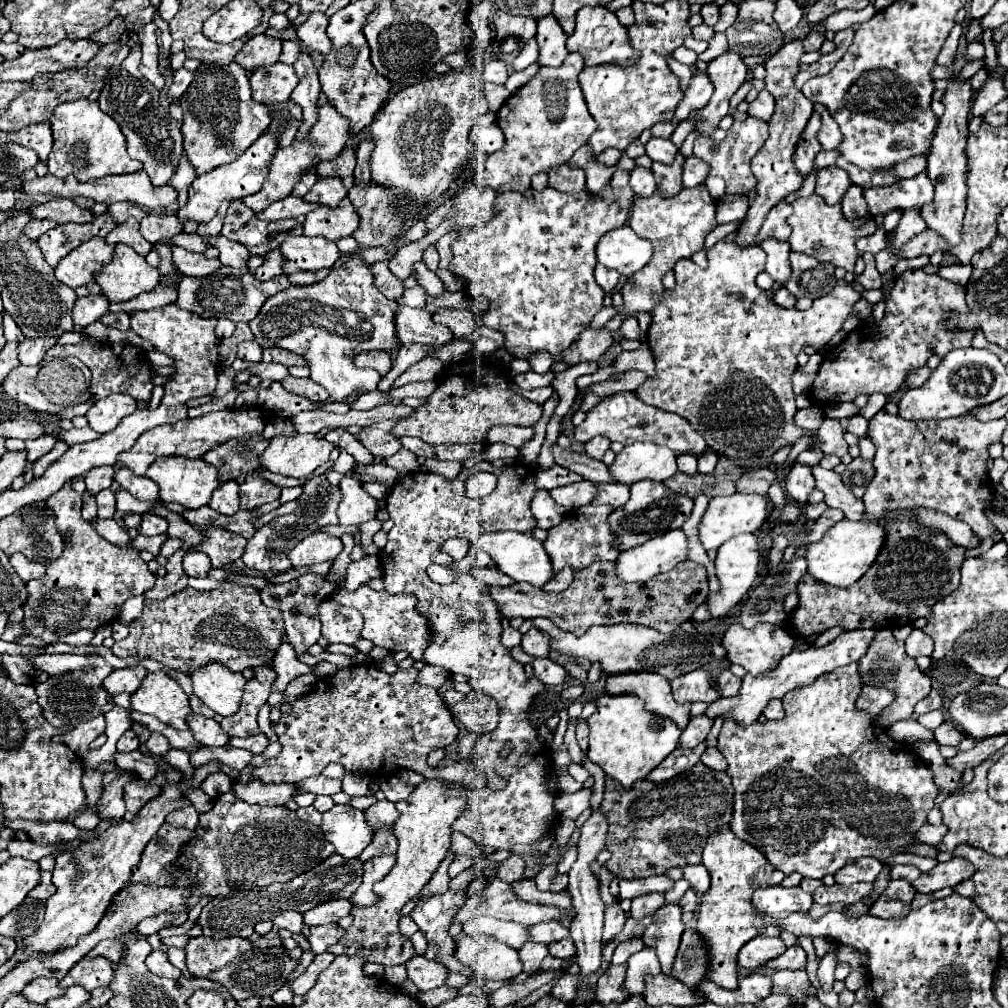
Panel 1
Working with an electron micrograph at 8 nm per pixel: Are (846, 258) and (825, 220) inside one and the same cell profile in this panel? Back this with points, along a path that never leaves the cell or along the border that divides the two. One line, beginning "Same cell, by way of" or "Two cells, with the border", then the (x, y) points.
Same cell, by way of (834, 241)

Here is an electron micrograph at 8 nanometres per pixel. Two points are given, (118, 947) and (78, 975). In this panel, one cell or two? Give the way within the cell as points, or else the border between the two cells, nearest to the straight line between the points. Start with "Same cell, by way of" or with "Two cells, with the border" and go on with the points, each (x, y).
Two cells, with the border (90, 955), (103, 955), (110, 959), (110, 961), (112, 962)

